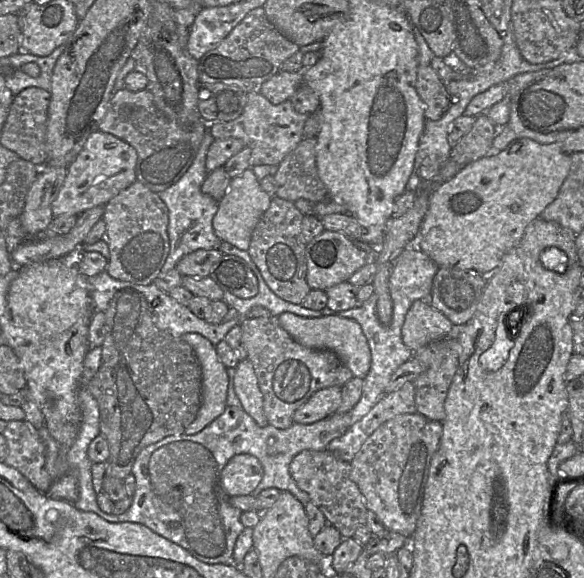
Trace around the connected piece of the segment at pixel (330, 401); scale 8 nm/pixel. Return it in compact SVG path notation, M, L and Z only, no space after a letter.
M341 387L320 389L295 411L293 421L299 424L312 424L323 420L336 413L341 401Z

